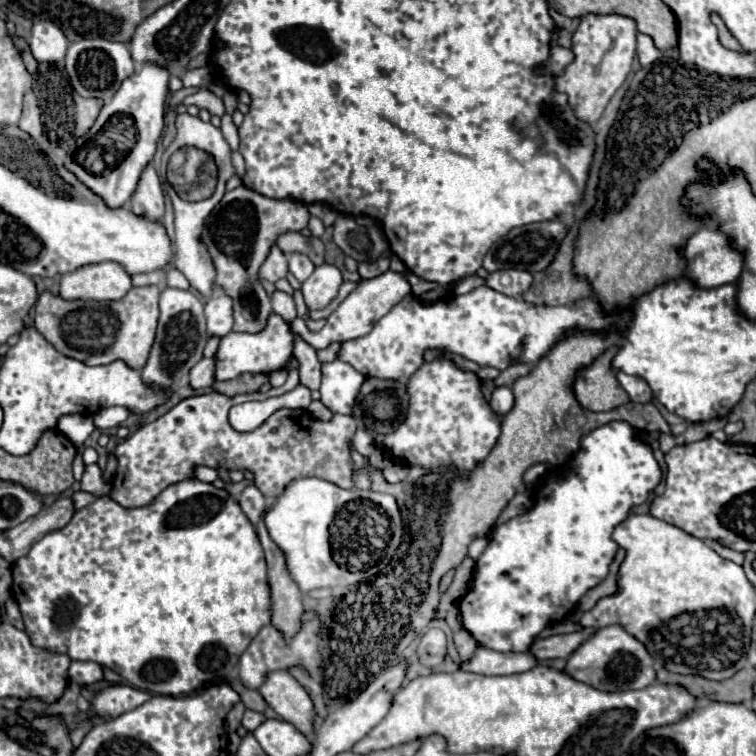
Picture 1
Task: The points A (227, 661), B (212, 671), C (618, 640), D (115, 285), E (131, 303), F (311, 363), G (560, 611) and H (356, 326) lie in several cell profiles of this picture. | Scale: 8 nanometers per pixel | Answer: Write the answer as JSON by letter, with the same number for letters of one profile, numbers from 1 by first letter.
{"A":1,"B":1,"C":2,"D":3,"E":4,"F":5,"G":6,"H":7}

